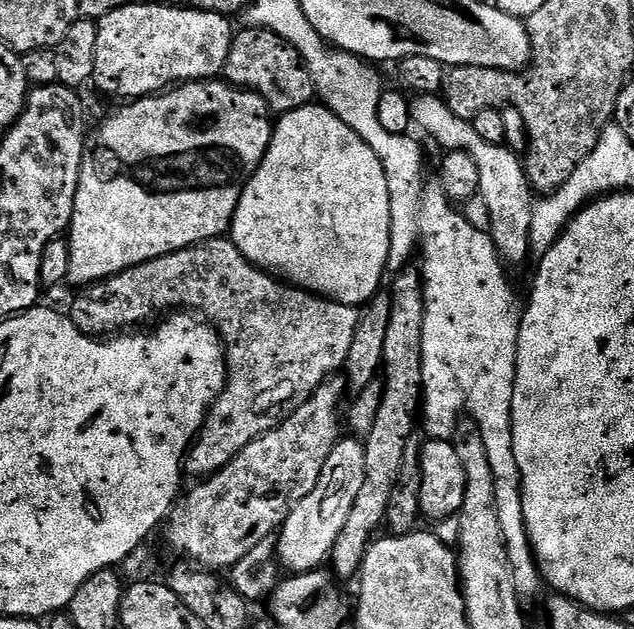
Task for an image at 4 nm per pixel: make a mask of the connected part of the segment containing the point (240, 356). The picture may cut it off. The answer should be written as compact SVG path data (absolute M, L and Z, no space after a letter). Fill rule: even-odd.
M229 237L207 239L193 247L128 267L126 271L82 290L78 295L81 296L67 311L67 317L84 335L101 337L121 329L116 327L124 323L145 323L153 311L173 313L181 308L200 313L220 333L225 344L227 378L225 390L213 402L200 435L193 440L187 452L188 474L190 471L196 477L208 477L222 471L239 452L251 445L251 441L287 421L287 417L295 414L328 379L334 378L344 368L347 353L351 353L351 341L361 316L358 308L334 303L332 299L294 287L270 272L262 271L243 257Z

